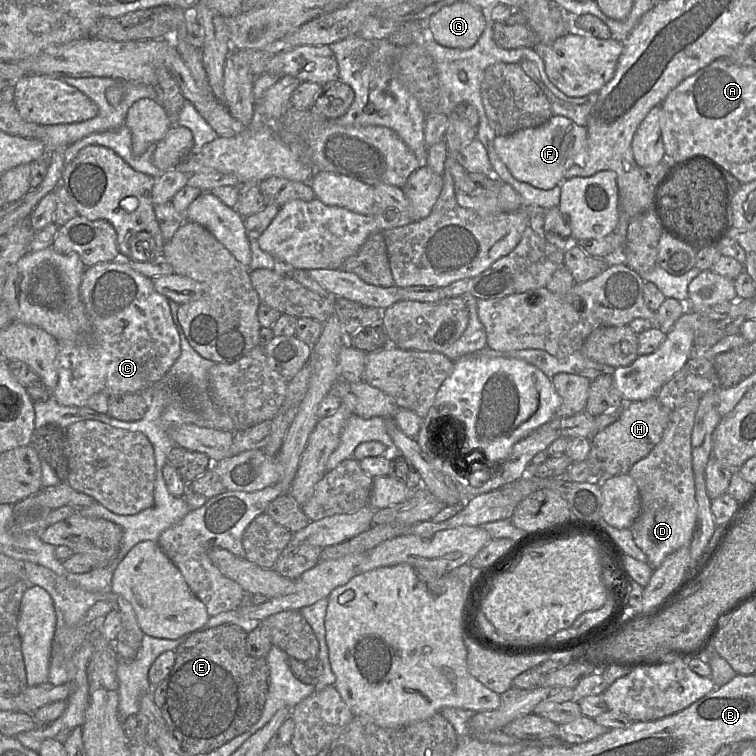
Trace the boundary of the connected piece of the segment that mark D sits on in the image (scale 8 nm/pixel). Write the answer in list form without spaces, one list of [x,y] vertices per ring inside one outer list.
[[[694,399],[689,404],[685,404],[684,406],[672,411],[670,414],[668,425],[662,435],[660,442],[650,451],[650,453],[646,457],[644,457],[637,463],[635,463],[629,469],[629,472],[628,472],[628,474],[635,481],[638,487],[639,493],[640,493],[640,498],[641,498],[640,514],[637,517],[637,519],[633,522],[633,524],[631,525],[630,530],[632,532],[634,542],[644,552],[644,554],[647,557],[647,563],[653,569],[658,568],[668,555],[670,555],[671,553],[675,552],[676,550],[680,549],[683,546],[689,546],[689,551],[690,551],[690,541],[692,539],[693,531],[694,531],[696,520],[697,520],[697,502],[695,498],[695,481],[694,481],[694,472],[693,472],[693,466],[692,466],[691,440],[692,440],[692,430],[694,428],[695,416],[696,416],[699,403],[700,403],[700,399]]]

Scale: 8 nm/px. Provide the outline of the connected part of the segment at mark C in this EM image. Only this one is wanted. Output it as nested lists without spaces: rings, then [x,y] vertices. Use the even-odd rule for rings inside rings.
[[[126,260],[99,262],[86,267],[80,284],[80,297],[93,328],[93,340],[86,344],[57,341],[58,383],[51,392],[52,398],[62,406],[84,407],[96,393],[109,396],[140,393],[165,377],[181,354],[180,338],[169,299],[155,290],[151,278],[133,270]]]

